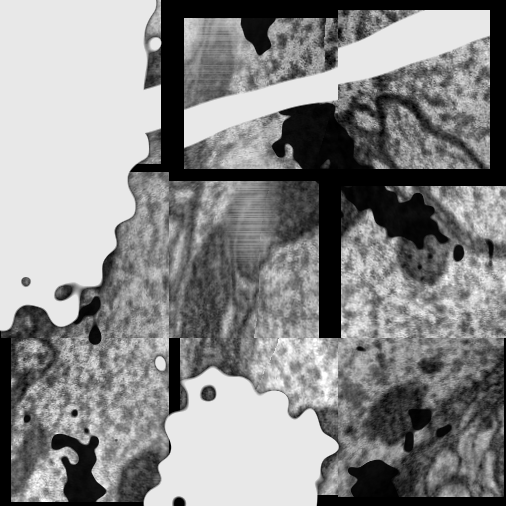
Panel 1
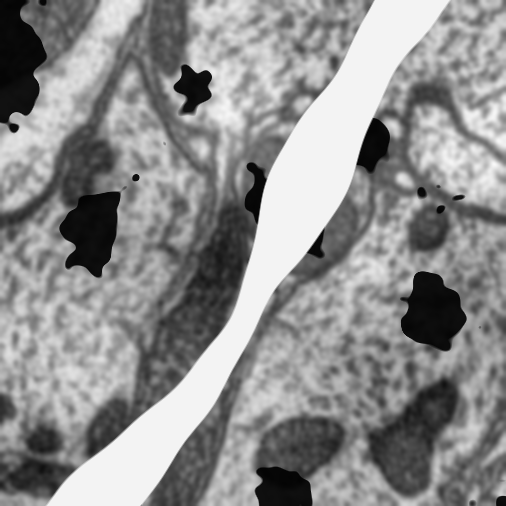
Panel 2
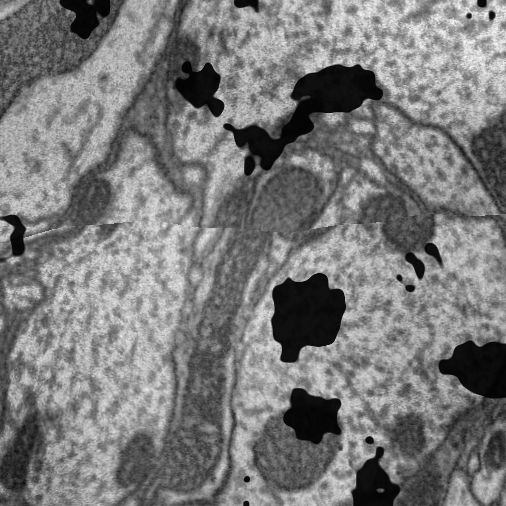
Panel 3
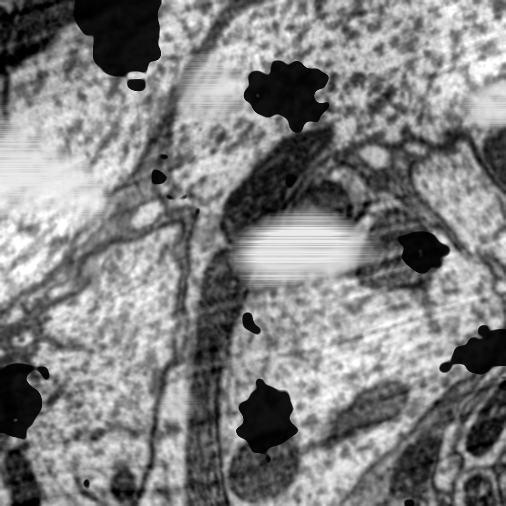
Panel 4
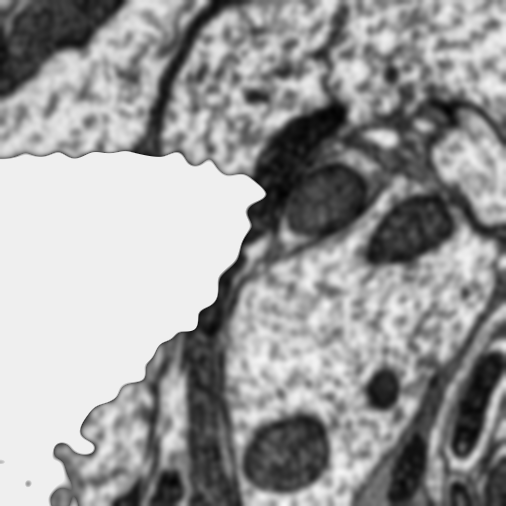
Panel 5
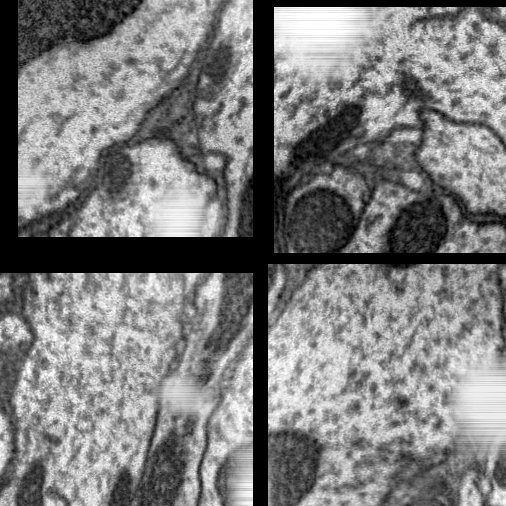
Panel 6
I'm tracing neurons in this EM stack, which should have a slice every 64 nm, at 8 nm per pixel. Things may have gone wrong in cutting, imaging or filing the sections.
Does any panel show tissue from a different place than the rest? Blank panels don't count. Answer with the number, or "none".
none

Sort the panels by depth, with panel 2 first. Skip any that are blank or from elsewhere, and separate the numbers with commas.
2, 1, 3, 6, 5, 4

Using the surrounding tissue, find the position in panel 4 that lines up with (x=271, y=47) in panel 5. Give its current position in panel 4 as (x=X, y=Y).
(x=285, y=35)

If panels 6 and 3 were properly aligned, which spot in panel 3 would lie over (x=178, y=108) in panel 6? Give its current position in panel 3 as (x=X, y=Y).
(x=149, y=124)

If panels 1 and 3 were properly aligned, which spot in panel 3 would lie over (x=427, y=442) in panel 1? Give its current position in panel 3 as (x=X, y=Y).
(x=438, y=473)

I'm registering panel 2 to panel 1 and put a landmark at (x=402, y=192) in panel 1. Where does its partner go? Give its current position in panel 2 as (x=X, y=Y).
(x=408, y=193)

